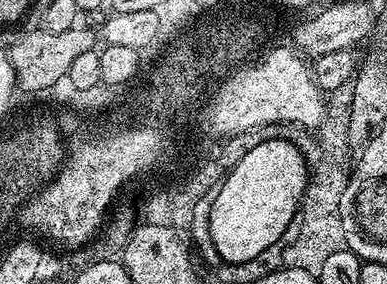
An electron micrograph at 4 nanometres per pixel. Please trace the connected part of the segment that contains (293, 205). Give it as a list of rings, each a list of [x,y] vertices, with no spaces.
[[[272,139],[255,144],[244,156],[239,165],[231,169],[229,176],[217,188],[211,217],[209,218],[209,232],[216,258],[222,259],[222,264],[247,262],[255,259],[263,249],[273,245],[283,235],[287,225],[298,218],[299,208],[305,196],[305,188],[311,180],[311,169],[306,163],[305,155],[300,146],[291,141]]]

